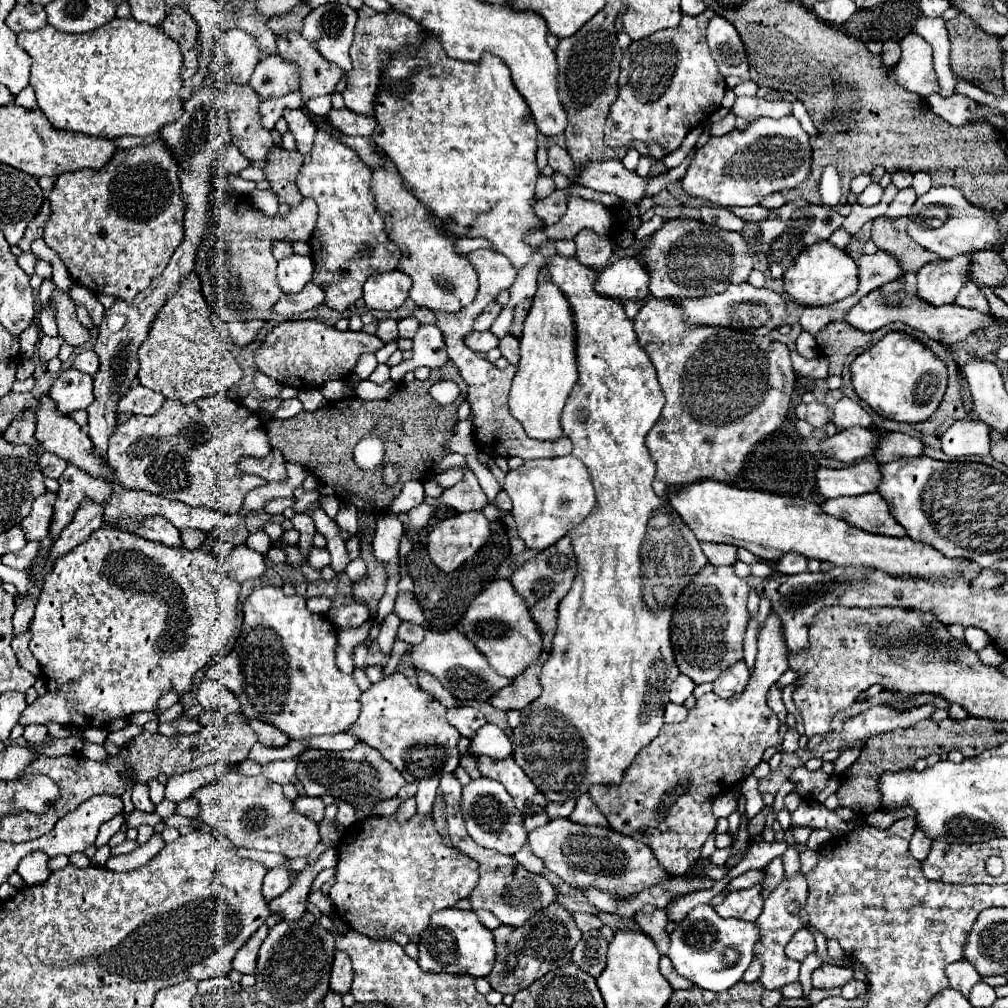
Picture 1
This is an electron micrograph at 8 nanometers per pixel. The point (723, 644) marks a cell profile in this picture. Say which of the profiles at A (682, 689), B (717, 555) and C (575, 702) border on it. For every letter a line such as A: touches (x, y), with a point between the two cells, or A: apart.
A: touches (689, 677)
B: touches (719, 565)
C: touches (671, 616)

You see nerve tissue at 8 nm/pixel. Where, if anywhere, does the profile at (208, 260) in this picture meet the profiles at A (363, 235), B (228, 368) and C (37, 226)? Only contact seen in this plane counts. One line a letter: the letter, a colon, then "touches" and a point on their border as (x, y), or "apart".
A: touches (316, 215)
B: touches (203, 293)
C: apart

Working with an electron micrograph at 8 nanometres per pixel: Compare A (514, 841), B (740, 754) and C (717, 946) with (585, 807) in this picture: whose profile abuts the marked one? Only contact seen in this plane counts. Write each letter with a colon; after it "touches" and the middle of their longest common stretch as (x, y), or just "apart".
A: apart
B: touches (598, 808)
C: apart

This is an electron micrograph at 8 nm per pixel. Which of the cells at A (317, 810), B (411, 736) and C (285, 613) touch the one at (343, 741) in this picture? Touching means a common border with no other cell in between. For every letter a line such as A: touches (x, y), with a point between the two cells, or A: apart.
A: apart
B: touches (354, 735)
C: touches (326, 734)

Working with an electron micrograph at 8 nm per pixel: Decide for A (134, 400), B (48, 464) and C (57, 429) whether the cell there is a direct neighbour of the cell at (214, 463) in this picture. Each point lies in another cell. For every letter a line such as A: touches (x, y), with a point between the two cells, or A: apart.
A: touches (152, 413)
B: apart
C: touches (112, 470)

